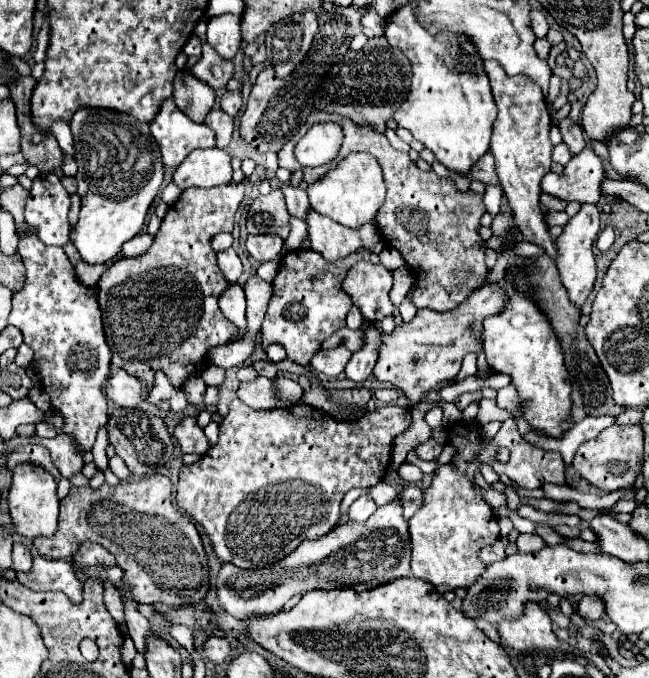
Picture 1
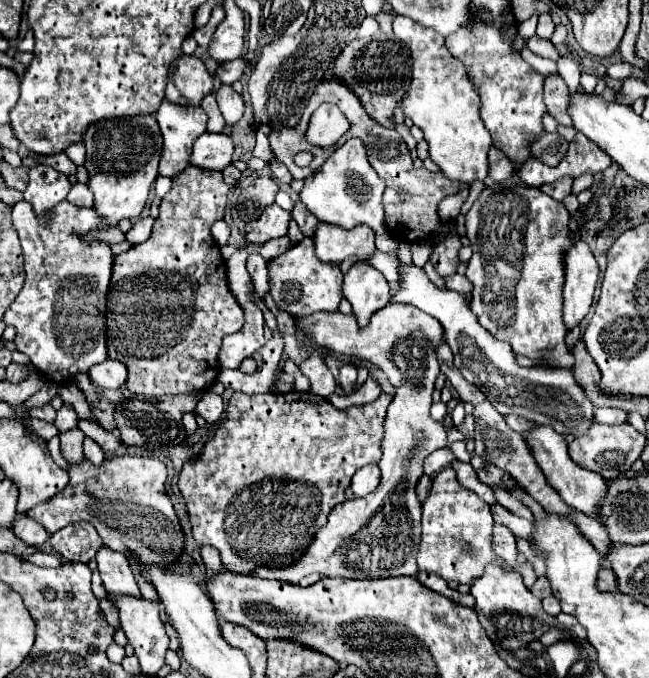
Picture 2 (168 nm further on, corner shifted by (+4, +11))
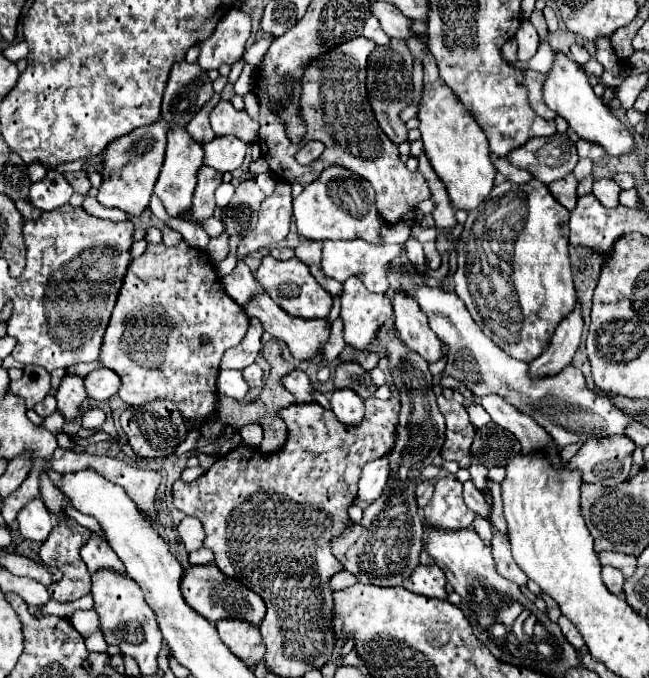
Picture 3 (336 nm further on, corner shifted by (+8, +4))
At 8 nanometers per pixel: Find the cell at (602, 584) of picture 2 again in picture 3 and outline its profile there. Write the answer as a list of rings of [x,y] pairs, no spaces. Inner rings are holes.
[[[605,566],[603,568],[603,584],[607,586],[609,592],[613,592],[613,594],[619,596],[621,594],[623,580],[625,580],[625,576],[617,568],[611,568],[611,566]]]

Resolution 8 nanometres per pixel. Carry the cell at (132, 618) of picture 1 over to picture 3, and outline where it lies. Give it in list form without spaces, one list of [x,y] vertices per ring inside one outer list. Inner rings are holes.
[[[95,532],[91,540],[81,548],[81,558],[87,564],[89,574],[95,574],[99,570],[113,570],[117,574],[123,574],[123,562],[111,550],[111,546],[105,540],[101,540]]]

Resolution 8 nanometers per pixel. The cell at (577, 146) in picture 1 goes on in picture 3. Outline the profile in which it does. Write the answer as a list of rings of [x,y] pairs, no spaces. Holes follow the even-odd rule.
[[[527,70],[527,74],[525,74],[525,84],[527,84],[527,90],[529,90],[531,108],[541,118],[555,120],[557,114],[553,110],[549,110],[547,104],[543,102],[543,86],[545,86],[545,80],[547,80],[547,74],[541,74],[541,72],[535,72],[535,70]]]

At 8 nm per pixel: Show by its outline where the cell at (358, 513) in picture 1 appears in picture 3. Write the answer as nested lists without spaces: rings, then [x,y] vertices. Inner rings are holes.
[[[385,458],[367,462],[363,466],[363,470],[361,470],[357,500],[361,500],[361,502],[377,500],[381,496],[385,484],[387,484],[387,476],[389,476],[389,468],[387,468],[387,460]]]

